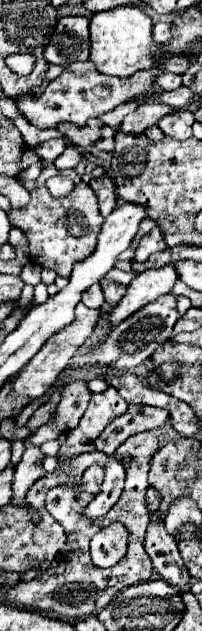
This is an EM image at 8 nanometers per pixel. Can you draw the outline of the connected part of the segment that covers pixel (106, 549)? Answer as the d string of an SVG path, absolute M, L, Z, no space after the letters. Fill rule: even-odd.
M113 523L101 529L91 539L91 559L97 567L113 567L127 551L127 529L121 523Z

